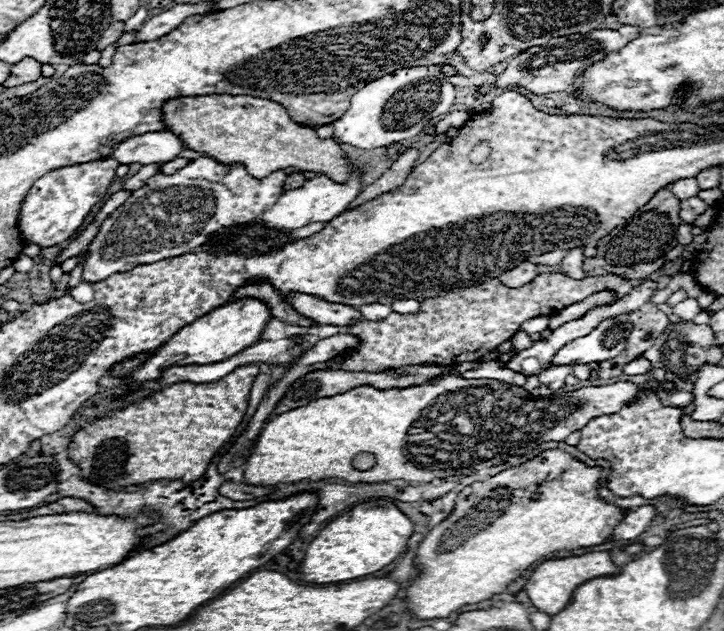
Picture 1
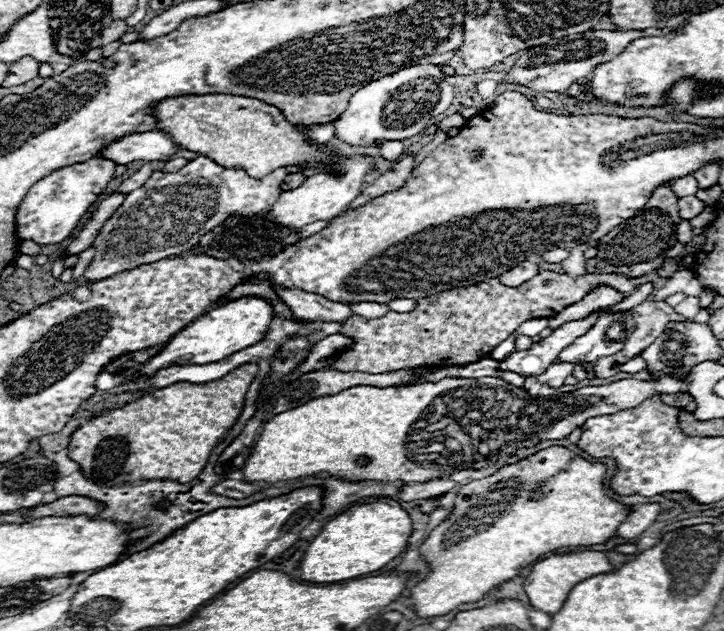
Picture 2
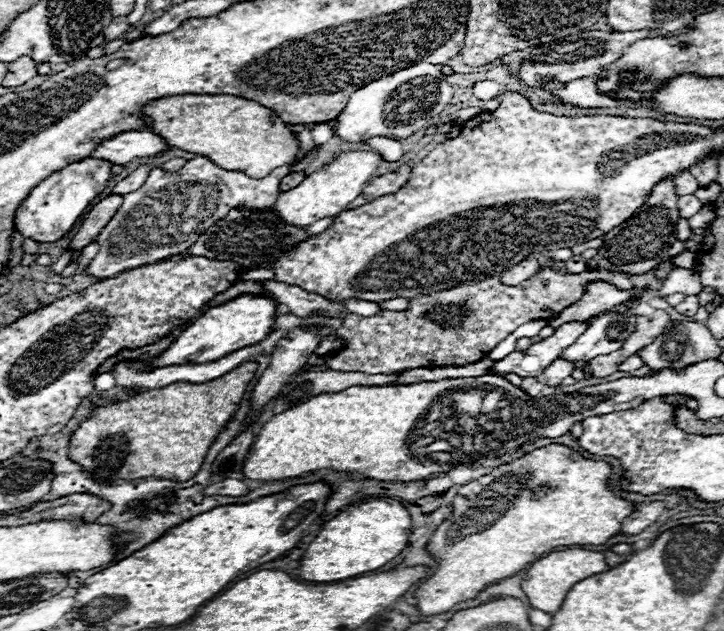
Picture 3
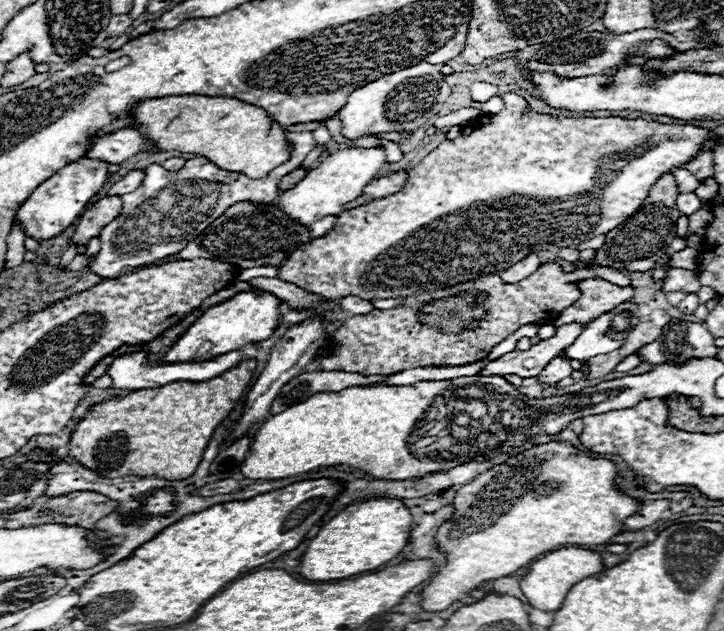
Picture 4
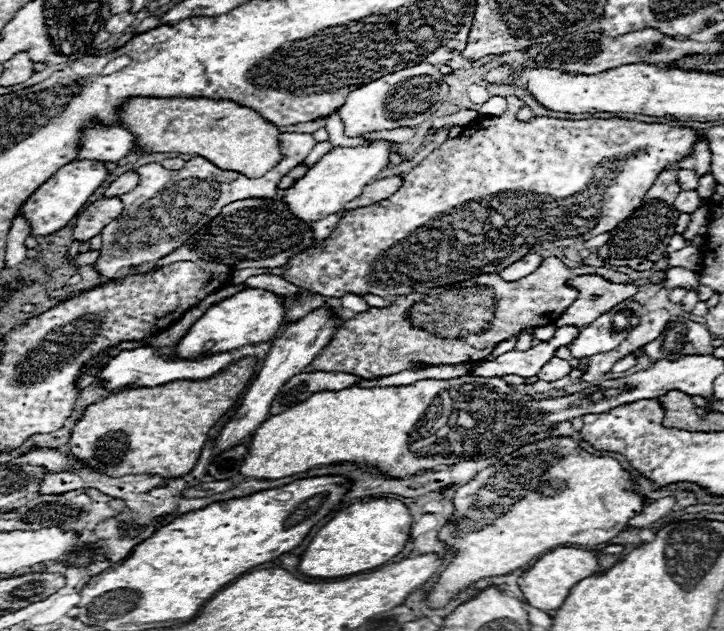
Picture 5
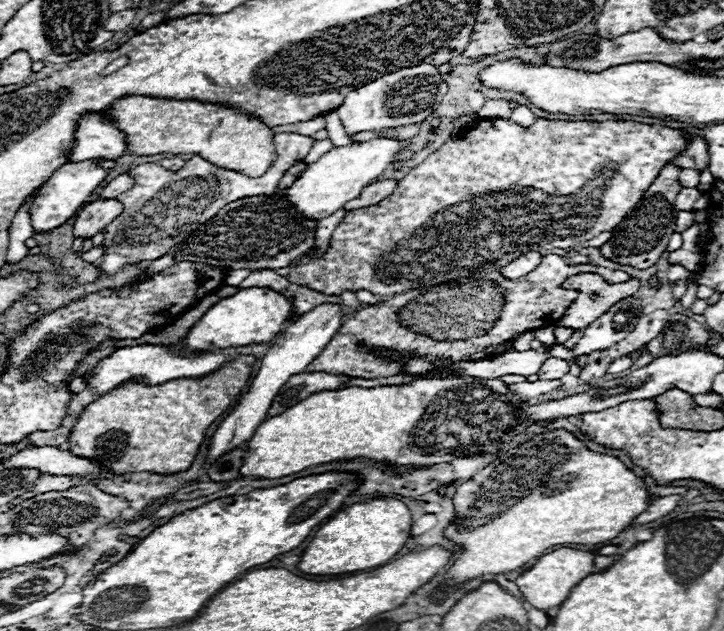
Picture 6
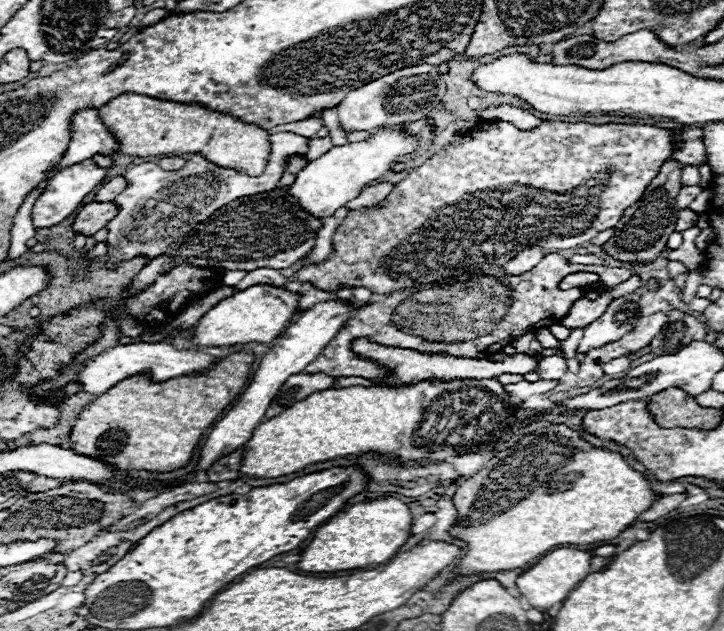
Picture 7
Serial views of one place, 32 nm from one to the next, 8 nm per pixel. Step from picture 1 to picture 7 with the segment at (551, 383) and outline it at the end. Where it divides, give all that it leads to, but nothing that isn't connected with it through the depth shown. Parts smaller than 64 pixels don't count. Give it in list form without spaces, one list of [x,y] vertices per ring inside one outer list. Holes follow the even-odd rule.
[[[546,356],[538,362],[538,374],[542,380],[560,380],[568,372],[566,360],[562,356]]]

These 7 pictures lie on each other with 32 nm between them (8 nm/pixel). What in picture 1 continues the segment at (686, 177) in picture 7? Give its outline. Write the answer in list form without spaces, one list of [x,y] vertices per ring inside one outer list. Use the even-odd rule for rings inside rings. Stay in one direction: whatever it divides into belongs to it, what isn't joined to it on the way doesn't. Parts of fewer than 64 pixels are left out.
[[[682,178],[680,182],[674,182],[672,186],[668,186],[668,190],[672,190],[672,194],[676,194],[676,198],[680,200],[696,196],[700,192],[696,178]]]

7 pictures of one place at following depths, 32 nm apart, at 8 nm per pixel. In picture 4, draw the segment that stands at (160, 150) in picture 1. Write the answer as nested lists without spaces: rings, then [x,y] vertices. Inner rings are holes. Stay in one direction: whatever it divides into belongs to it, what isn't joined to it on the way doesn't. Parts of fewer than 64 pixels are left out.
[[[124,128],[124,130],[104,134],[104,136],[94,136],[90,140],[90,148],[84,154],[84,158],[120,164],[122,160],[142,154],[142,152],[154,152],[154,150],[150,148],[150,144],[144,140],[142,134],[130,128]]]

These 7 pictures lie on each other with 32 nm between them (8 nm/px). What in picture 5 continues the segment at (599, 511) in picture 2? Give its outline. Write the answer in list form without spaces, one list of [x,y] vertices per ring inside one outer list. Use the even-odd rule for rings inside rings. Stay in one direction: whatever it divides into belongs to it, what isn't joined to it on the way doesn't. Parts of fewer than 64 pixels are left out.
[[[550,434],[544,440],[526,444],[506,454],[500,462],[484,468],[456,490],[454,518],[440,530],[440,538],[452,548],[454,558],[440,574],[436,586],[428,592],[428,604],[432,608],[440,608],[472,582],[486,576],[510,574],[556,546],[604,544],[626,530],[628,520],[640,514],[644,506],[646,498],[636,490],[636,478],[630,476],[630,472],[626,472],[618,460],[594,456],[576,440],[558,434]]]

